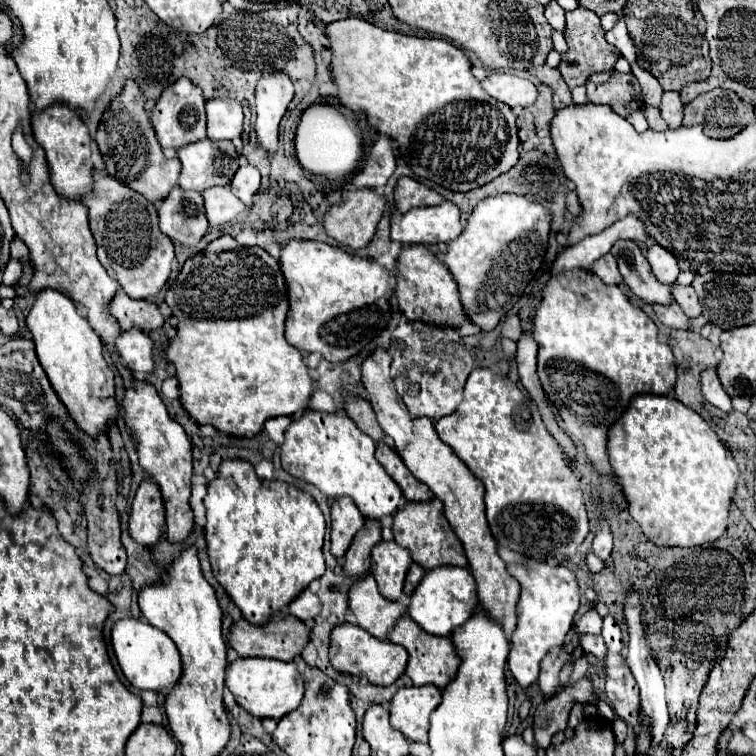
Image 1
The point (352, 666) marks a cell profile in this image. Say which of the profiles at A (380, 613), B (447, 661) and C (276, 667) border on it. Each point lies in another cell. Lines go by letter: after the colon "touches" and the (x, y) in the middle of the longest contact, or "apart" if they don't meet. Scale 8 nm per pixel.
A: touches (370, 633)
B: touches (405, 650)
C: apart

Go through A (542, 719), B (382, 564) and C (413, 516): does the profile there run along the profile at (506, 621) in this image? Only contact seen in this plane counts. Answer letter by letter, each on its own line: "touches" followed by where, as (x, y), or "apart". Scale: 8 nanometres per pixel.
A: apart
B: apart
C: touches (452, 529)

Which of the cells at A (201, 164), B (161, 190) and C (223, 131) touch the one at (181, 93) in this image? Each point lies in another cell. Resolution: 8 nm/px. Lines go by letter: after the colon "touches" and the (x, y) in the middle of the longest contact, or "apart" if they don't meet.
A: touches (191, 143)
B: touches (154, 133)
C: touches (205, 118)

